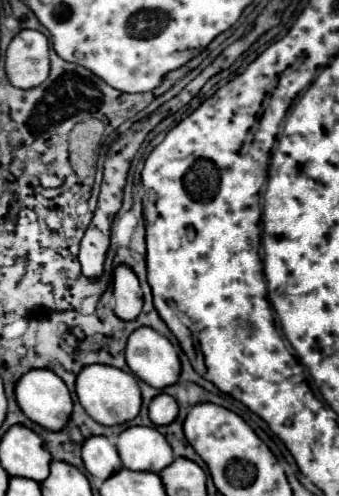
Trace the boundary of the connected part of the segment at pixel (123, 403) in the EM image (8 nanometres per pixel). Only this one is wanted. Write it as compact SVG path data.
M87 365L87 369L83 369L83 373L77 377L75 393L83 409L87 409L87 415L101 425L119 425L131 421L141 409L141 391L135 377L109 365Z

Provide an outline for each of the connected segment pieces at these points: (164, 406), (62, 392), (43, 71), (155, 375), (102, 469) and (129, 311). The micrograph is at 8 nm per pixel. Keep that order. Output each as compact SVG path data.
M159 393L149 403L149 419L155 425L169 425L177 417L177 413L179 413L177 401L167 393Z
M49 369L25 373L15 385L15 397L23 413L47 431L63 429L73 409L67 385Z
M23 29L7 47L5 69L11 85L33 89L49 77L49 41L43 33Z
M139 327L129 335L125 357L129 369L157 389L173 385L181 371L175 347L151 327Z
M89 437L83 443L83 463L93 477L107 479L121 469L121 459L117 455L115 443L109 437Z
M127 265L115 267L113 273L113 297L115 297L115 315L123 321L131 321L141 313L143 293L139 287L139 279L133 269Z

